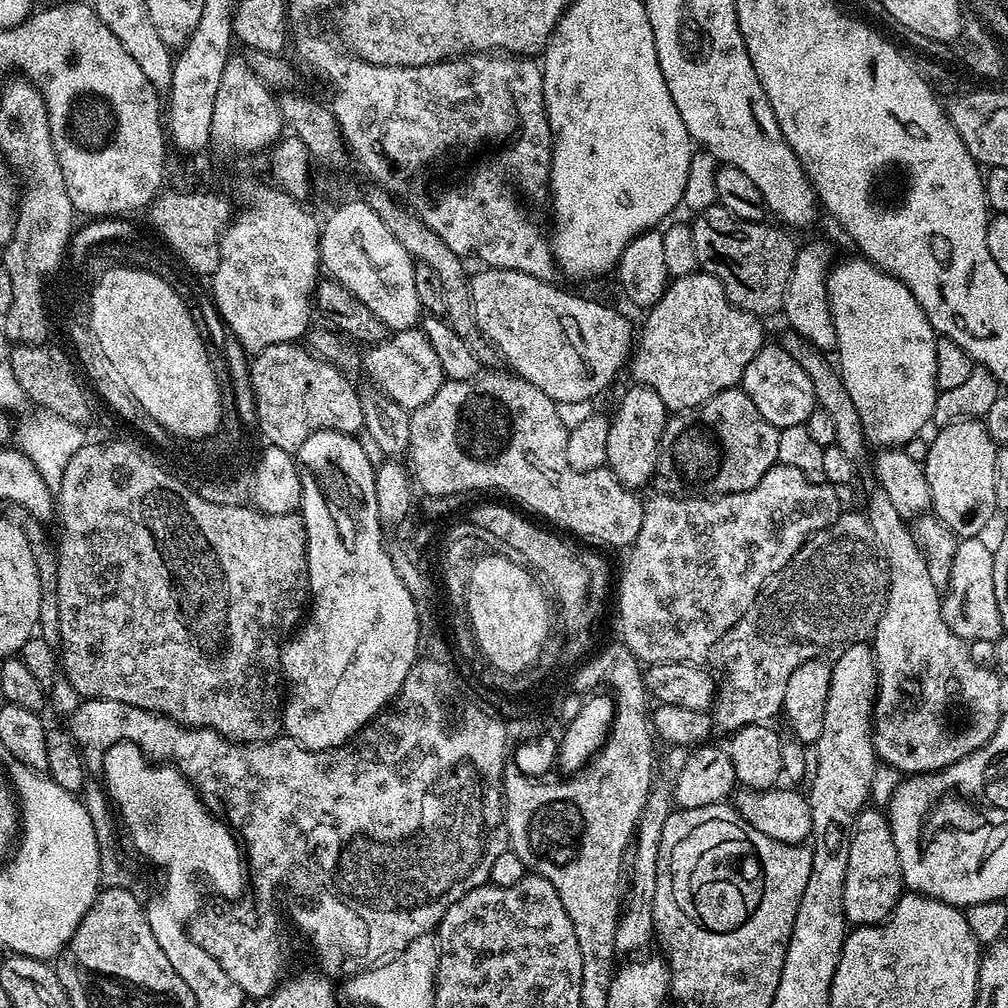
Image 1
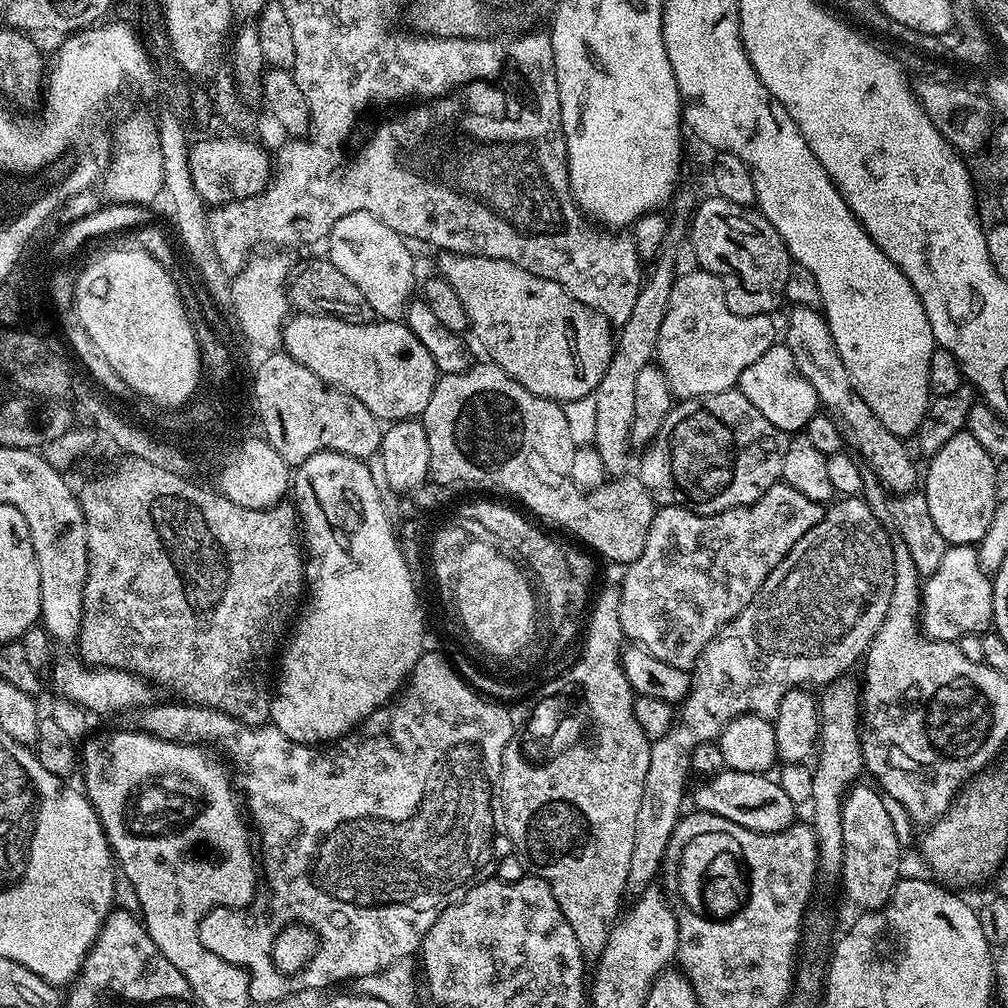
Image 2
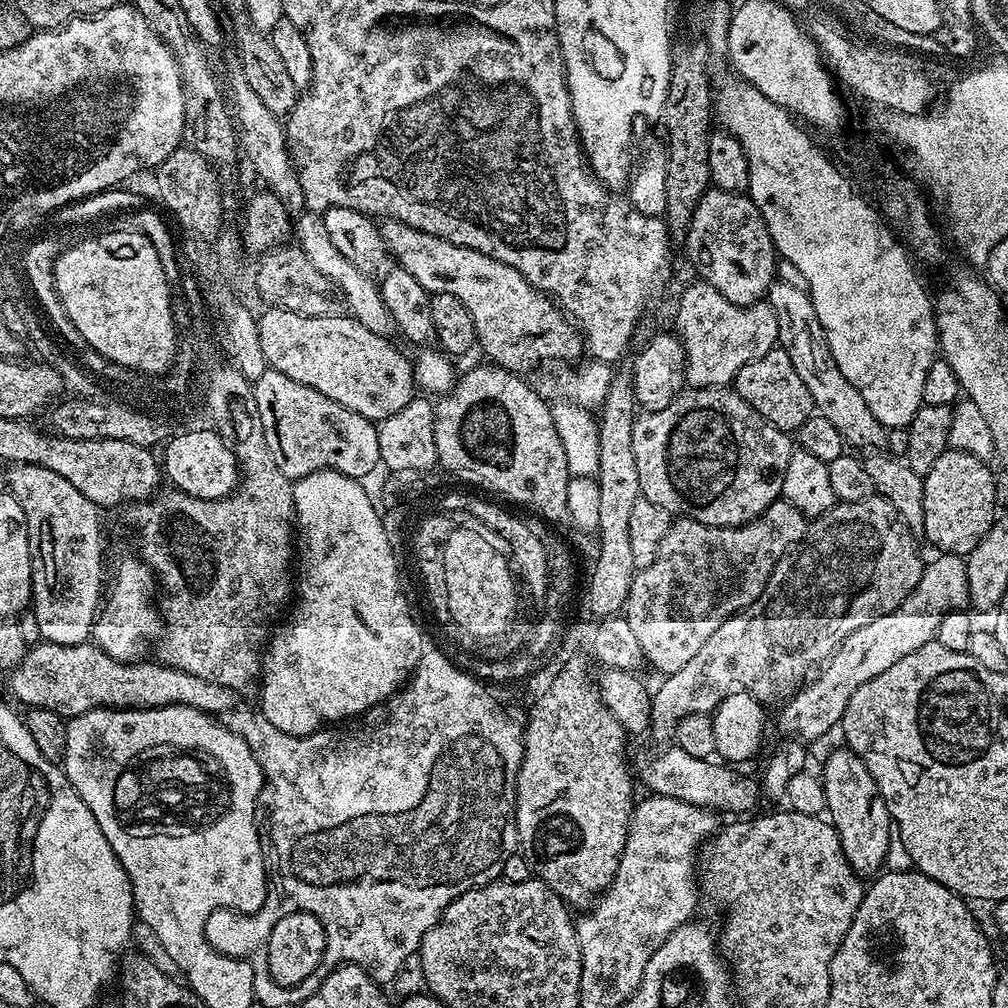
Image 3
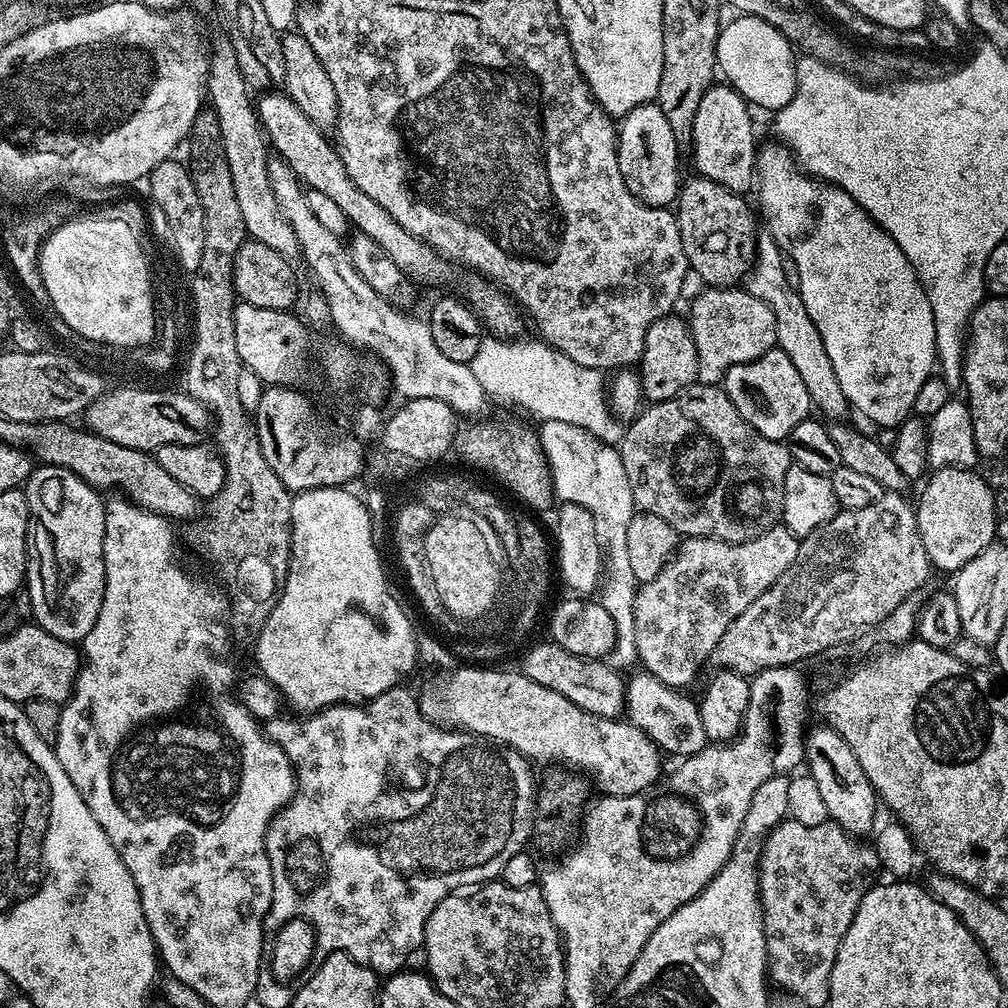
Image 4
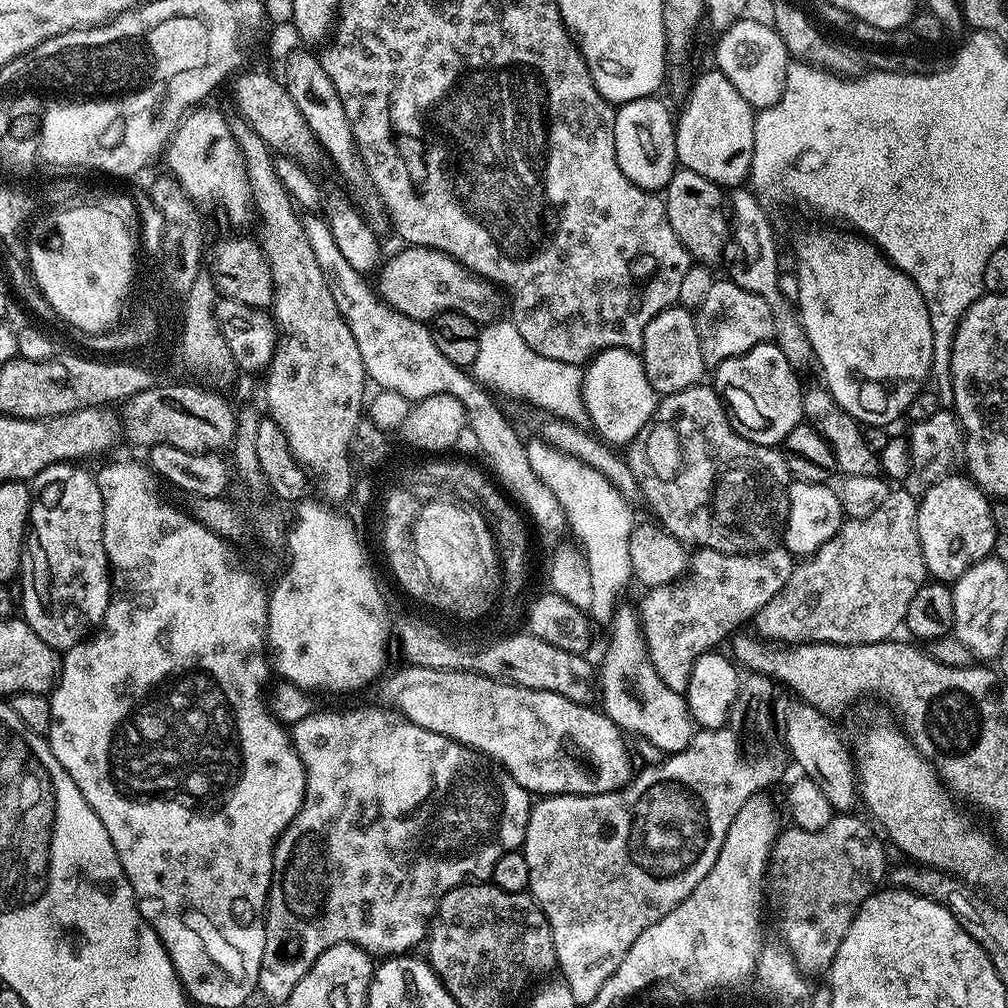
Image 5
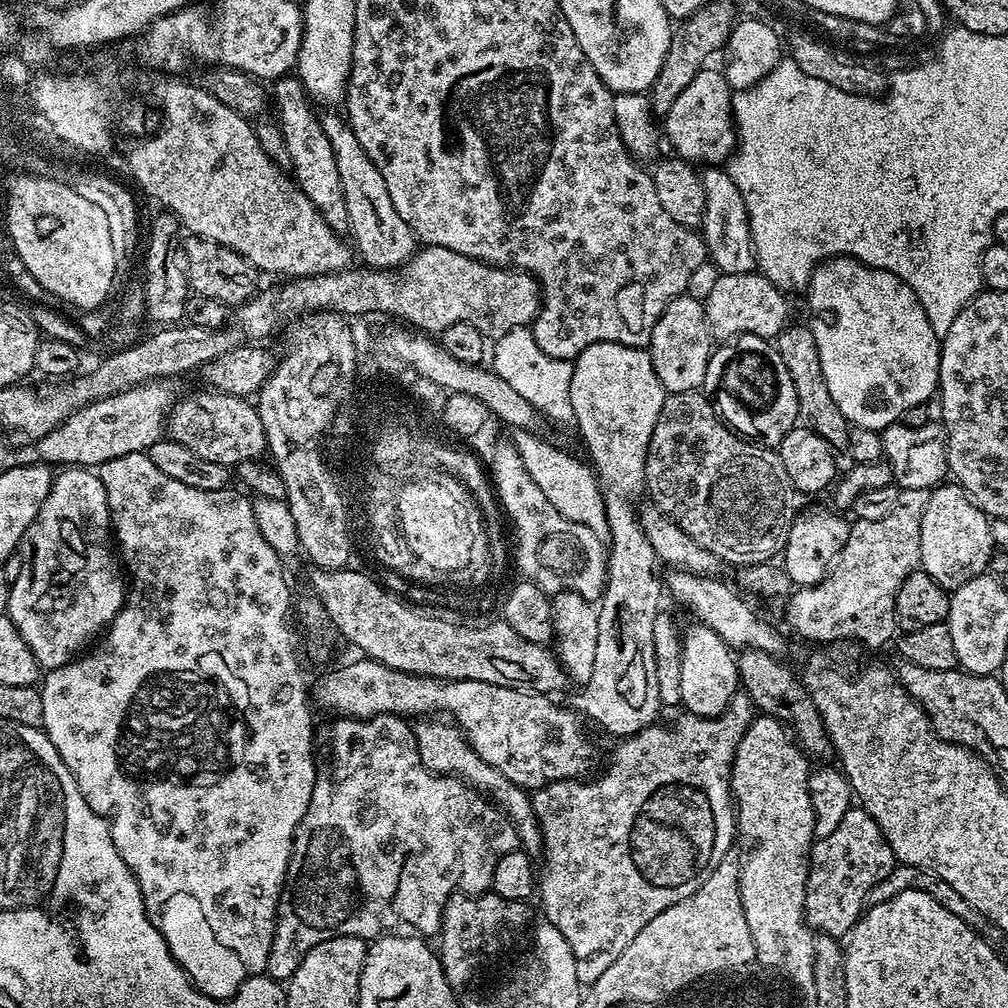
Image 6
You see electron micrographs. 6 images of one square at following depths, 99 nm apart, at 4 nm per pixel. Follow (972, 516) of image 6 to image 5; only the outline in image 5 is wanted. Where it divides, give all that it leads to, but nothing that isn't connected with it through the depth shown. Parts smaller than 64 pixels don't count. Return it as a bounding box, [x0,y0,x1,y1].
[916,474,996,582]

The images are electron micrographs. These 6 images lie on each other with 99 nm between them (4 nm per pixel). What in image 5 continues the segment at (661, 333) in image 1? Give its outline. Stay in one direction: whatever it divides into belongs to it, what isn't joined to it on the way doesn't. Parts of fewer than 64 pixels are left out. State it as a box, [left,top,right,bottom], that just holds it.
[694,278,776,366]

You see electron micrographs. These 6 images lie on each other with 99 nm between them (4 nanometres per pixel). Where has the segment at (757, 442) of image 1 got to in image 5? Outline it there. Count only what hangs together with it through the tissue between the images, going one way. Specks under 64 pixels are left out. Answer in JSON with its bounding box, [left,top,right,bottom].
[627,383,790,556]

